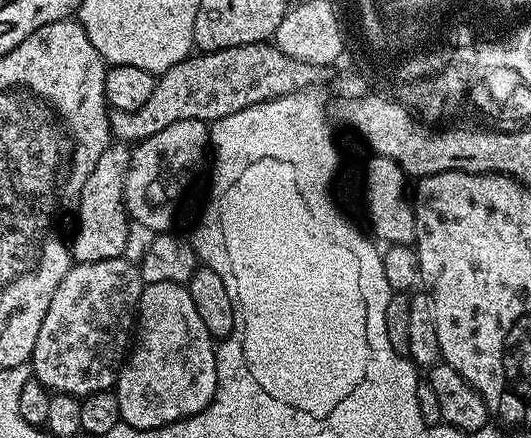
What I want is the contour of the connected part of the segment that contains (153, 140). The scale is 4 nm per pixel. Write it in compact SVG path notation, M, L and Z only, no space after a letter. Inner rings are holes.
M180 120L160 128L152 136L137 143L131 149L130 163L123 184L125 210L131 223L154 230L155 235L167 233L174 222L176 208L175 191L180 188L180 180L187 177L186 158L198 158L208 150L208 126L200 120Z

